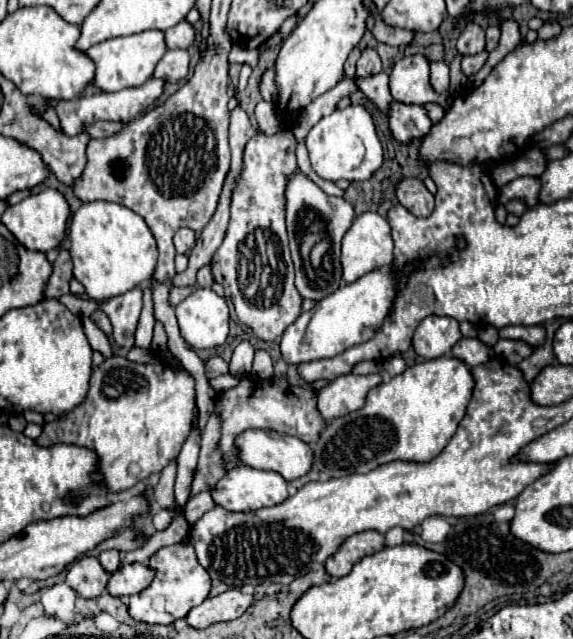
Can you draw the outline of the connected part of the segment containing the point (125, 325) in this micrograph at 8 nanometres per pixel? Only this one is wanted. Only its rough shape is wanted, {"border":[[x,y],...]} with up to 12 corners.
{"border":[[141,287],[101,303],[113,323],[113,339],[133,347]]}

